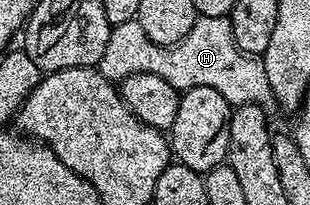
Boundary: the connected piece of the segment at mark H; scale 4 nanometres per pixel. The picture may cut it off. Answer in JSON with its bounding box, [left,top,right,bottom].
[97,16,273,106]

